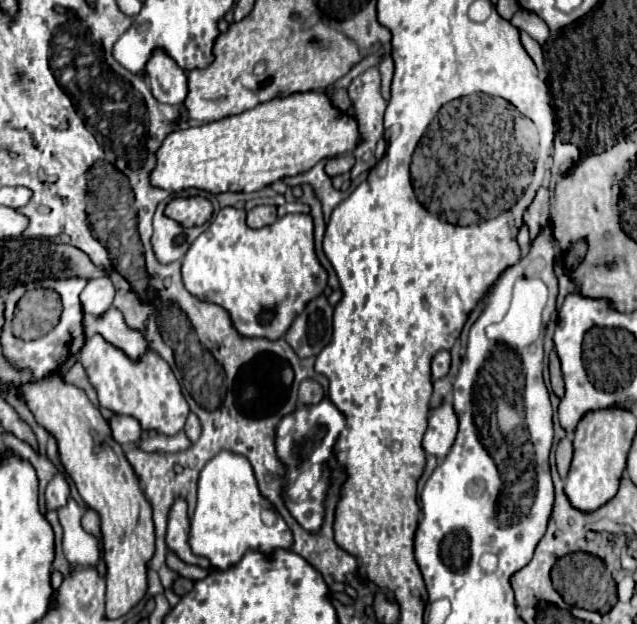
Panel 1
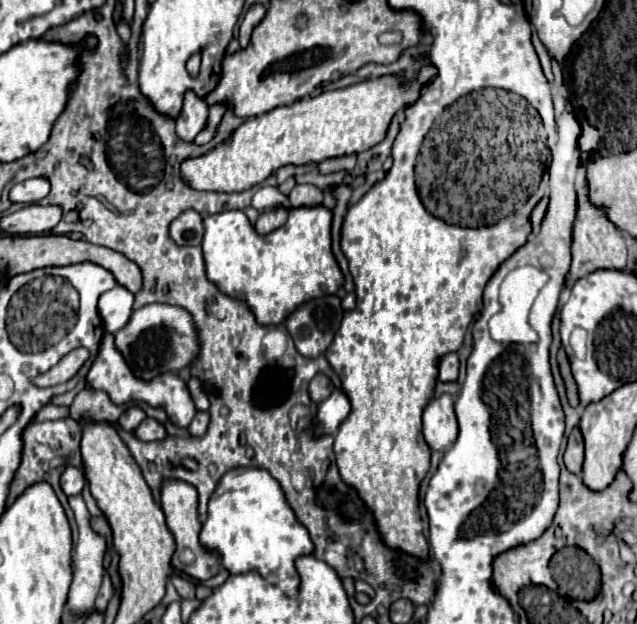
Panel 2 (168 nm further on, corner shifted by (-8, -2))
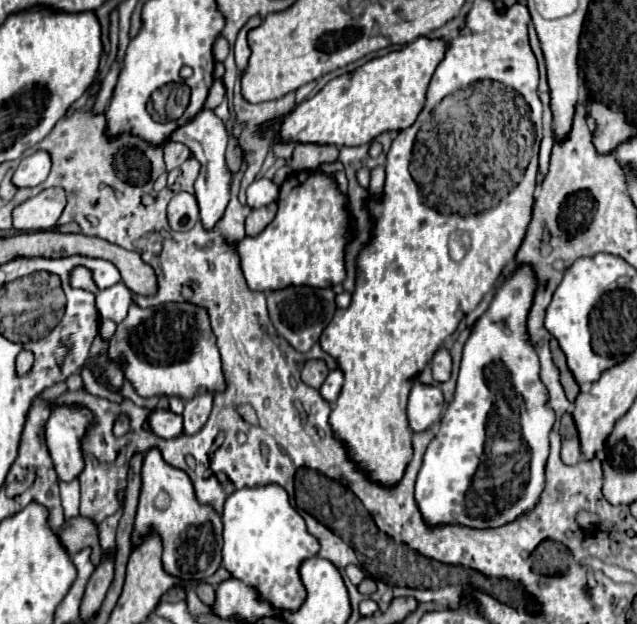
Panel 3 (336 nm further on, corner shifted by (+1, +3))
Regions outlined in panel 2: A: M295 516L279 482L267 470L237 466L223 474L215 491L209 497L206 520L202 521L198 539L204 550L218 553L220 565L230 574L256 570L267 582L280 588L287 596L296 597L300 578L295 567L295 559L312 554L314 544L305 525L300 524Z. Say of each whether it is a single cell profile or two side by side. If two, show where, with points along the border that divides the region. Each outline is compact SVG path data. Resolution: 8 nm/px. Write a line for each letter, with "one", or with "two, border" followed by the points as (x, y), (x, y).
A: one

